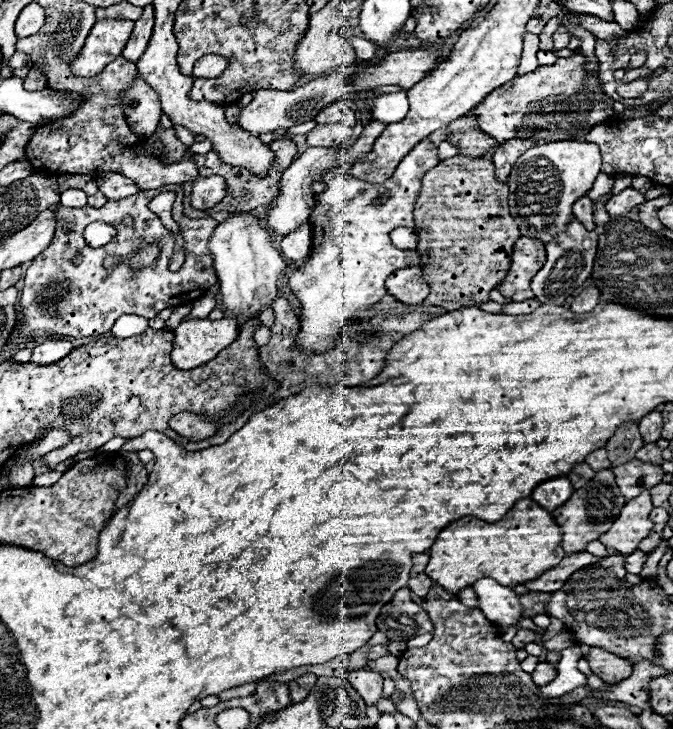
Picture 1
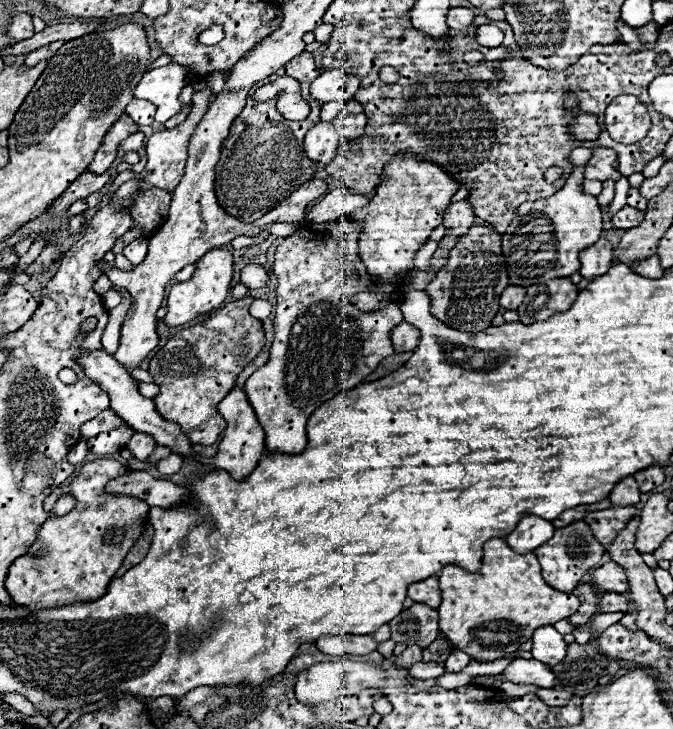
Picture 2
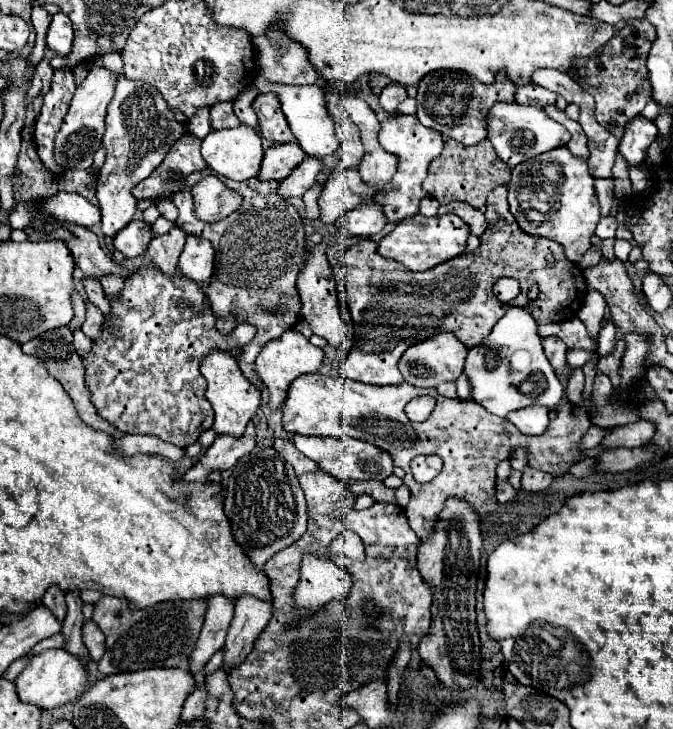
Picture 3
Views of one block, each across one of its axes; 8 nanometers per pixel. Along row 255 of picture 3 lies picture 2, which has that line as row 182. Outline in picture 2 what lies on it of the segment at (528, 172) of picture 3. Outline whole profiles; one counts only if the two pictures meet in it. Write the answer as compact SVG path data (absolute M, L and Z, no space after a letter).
M584 166L574 168L558 192L536 202L524 202L516 210L516 216L502 238L502 252L506 258L510 284L532 286L552 278L568 278L580 270L578 252L584 246L592 246L602 232L602 210L596 196L582 192L582 172Z

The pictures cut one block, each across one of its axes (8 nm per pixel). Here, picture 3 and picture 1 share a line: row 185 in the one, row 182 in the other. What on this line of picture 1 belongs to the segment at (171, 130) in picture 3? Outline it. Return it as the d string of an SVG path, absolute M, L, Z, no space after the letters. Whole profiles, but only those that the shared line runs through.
M108 172L102 174L98 180L98 188L100 192L108 198L108 200L120 200L120 198L128 198L140 192L140 188L136 186L134 180L118 174L118 172Z

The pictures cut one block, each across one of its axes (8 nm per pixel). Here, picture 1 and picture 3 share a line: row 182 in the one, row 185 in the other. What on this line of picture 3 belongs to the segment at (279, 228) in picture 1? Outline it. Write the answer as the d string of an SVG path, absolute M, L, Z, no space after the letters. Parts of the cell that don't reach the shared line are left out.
M304 158L302 164L298 164L294 168L294 172L290 172L288 178L284 178L278 186L278 194L282 198L294 198L294 196L302 196L316 180L318 174L324 170L324 164L316 158Z

